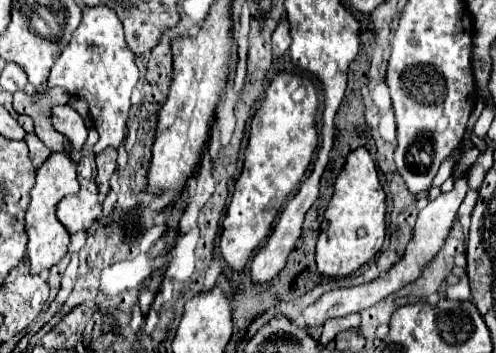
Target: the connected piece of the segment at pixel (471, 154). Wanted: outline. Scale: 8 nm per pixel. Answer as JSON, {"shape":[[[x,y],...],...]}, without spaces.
{"shape":[[[474,145],[472,149],[468,149],[462,157],[460,157],[460,165],[458,165],[458,169],[456,169],[456,173],[454,173],[454,179],[458,179],[460,175],[462,175],[462,171],[466,169],[466,167],[470,167],[476,159],[478,159],[478,155],[480,155],[480,149]]]}

